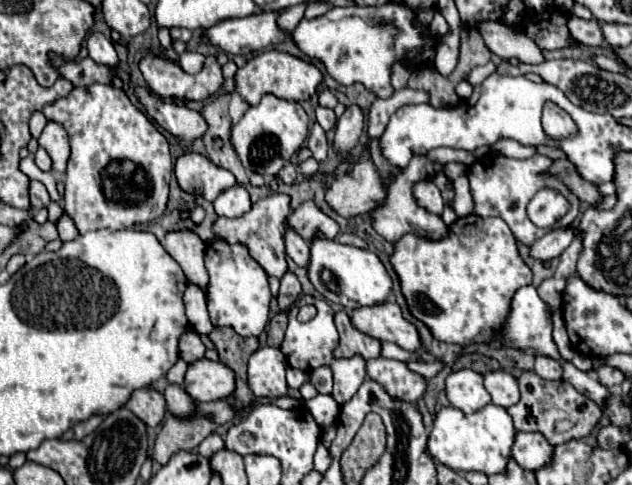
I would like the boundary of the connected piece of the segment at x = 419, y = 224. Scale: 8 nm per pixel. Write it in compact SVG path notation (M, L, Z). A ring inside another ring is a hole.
M414 155L414 159L410 159L410 163L402 169L398 169L398 173L390 175L390 183L384 183L386 187L386 199L382 205L378 205L372 213L370 213L370 225L374 227L374 231L378 235L382 235L386 241L394 243L398 241L404 233L414 233L420 237L428 237L428 239L440 239L442 235L446 235L448 227L446 223L440 219L440 215L434 215L430 211L426 211L424 207L420 207L414 199L414 185L418 181L424 179L432 179L434 171L432 171L432 161L430 161L430 171L428 171L428 157L424 155Z

